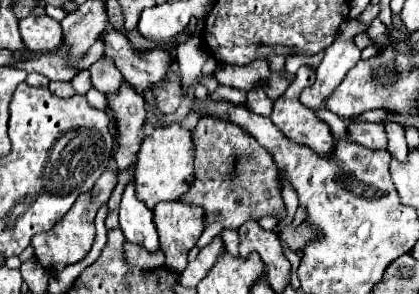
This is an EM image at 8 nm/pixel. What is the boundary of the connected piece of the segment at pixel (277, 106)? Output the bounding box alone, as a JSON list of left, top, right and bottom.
[269,65,333,153]

